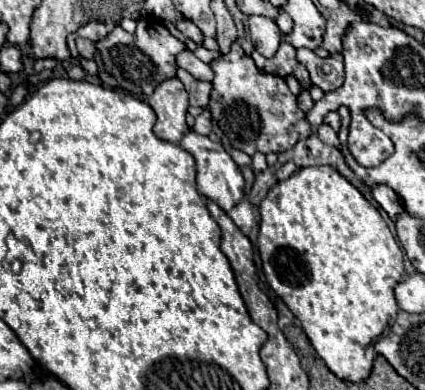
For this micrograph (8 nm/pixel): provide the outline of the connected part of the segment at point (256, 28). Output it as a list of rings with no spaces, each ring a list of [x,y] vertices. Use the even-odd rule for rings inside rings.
[[[248,16],[248,28],[250,28],[250,38],[256,50],[264,58],[272,58],[282,42],[282,34],[276,22],[266,16]]]

